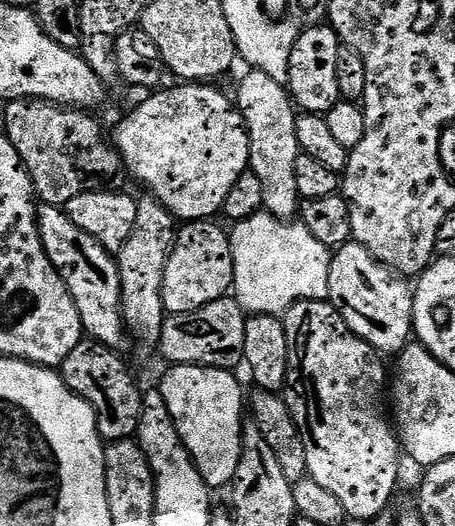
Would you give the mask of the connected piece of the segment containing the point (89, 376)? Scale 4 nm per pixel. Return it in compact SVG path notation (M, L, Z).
M83 340L77 345L77 350L71 352L71 356L67 356L67 360L62 362L59 367L59 373L67 384L67 388L71 388L73 393L78 394L83 400L87 400L87 404L91 404L91 408L97 413L97 431L109 444L132 439L136 435L141 419L141 399L143 397L143 390L137 387L132 372L125 367L124 360L117 354L120 353L116 349L92 340Z

